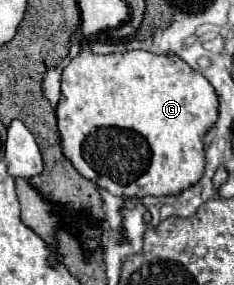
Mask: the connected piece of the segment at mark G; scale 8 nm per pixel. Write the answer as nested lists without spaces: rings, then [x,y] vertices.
[[[83,43],[81,53],[65,67],[63,79],[61,79],[61,99],[57,103],[57,127],[59,127],[59,139],[63,155],[73,163],[73,167],[89,181],[97,183],[101,189],[107,189],[111,195],[123,197],[123,199],[143,199],[147,195],[177,195],[183,189],[191,187],[199,181],[205,167],[205,133],[217,119],[217,95],[211,87],[211,83],[195,69],[191,69],[185,61],[181,61],[177,55],[155,55],[149,51],[127,51],[127,53],[115,53],[115,55],[95,55],[91,53],[89,45]]]

